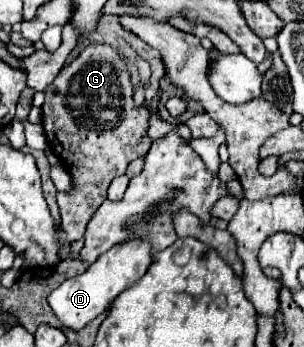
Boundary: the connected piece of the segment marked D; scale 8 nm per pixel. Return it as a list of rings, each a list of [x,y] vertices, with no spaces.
[[[128,240],[116,244],[108,252],[104,252],[94,264],[90,264],[86,272],[78,274],[76,278],[64,280],[48,296],[48,304],[66,328],[82,330],[88,322],[92,322],[96,316],[106,312],[110,304],[118,298],[118,294],[134,286],[146,274],[150,264],[152,264],[152,254],[150,254],[150,244],[146,240]]]

